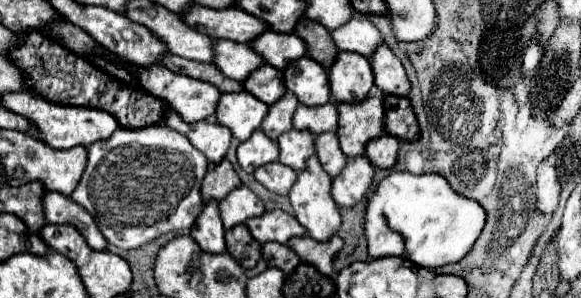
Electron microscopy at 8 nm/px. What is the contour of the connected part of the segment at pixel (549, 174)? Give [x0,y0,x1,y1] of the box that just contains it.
[537,163,561,213]

